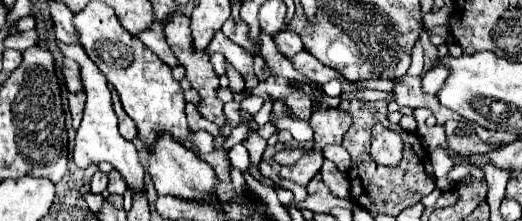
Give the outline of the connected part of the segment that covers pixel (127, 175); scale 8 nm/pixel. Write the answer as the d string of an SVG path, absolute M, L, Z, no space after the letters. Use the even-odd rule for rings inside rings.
M56 40L56 46L64 54L64 58L70 58L70 60L78 62L80 76L82 76L82 86L84 86L84 94L86 94L84 118L82 118L82 124L76 130L76 138L74 138L74 150L72 150L74 164L78 168L88 168L90 164L98 164L98 162L104 160L104 162L112 164L112 168L122 174L122 178L126 180L128 190L144 192L144 168L138 162L138 154L136 154L134 144L128 142L128 140L124 140L120 136L120 132L118 132L118 120L116 120L116 114L112 110L108 80L92 64L92 60L86 56L86 52L84 52L84 48L80 44L62 44L62 42Z

